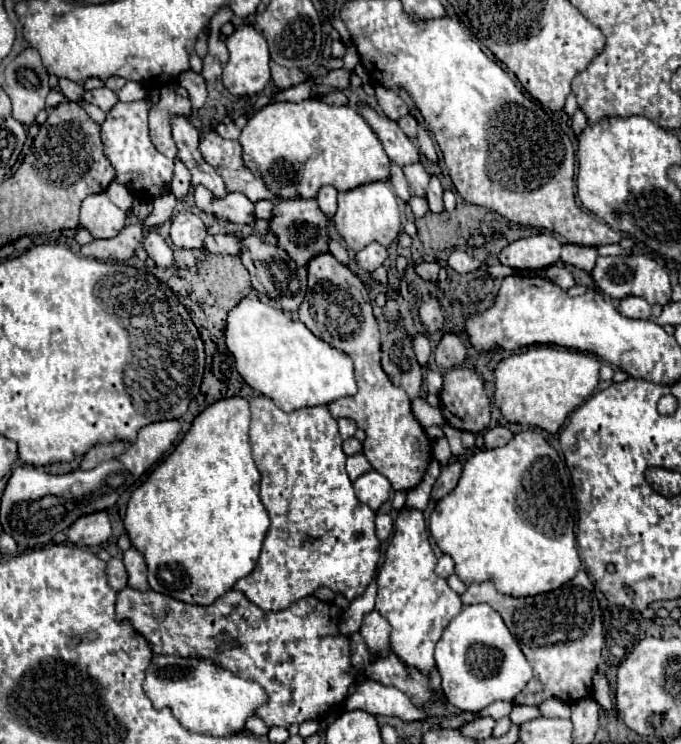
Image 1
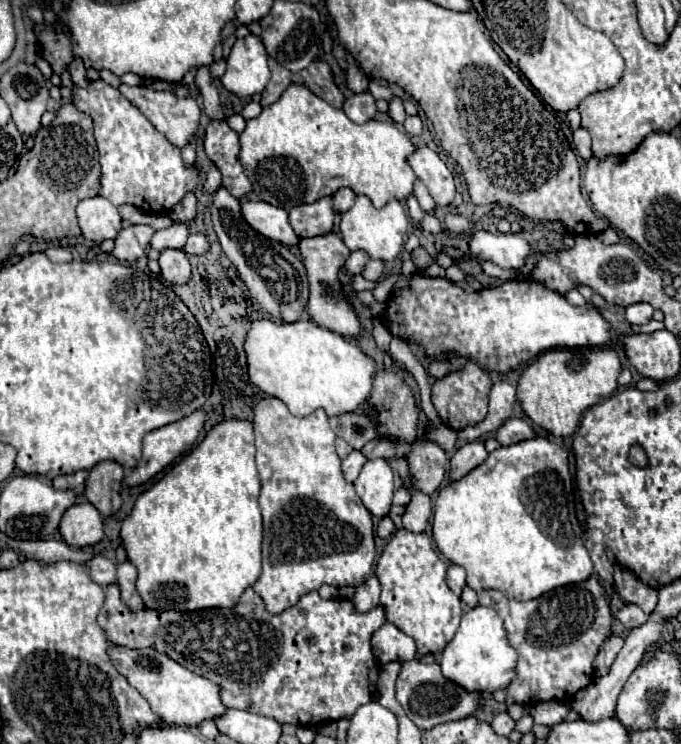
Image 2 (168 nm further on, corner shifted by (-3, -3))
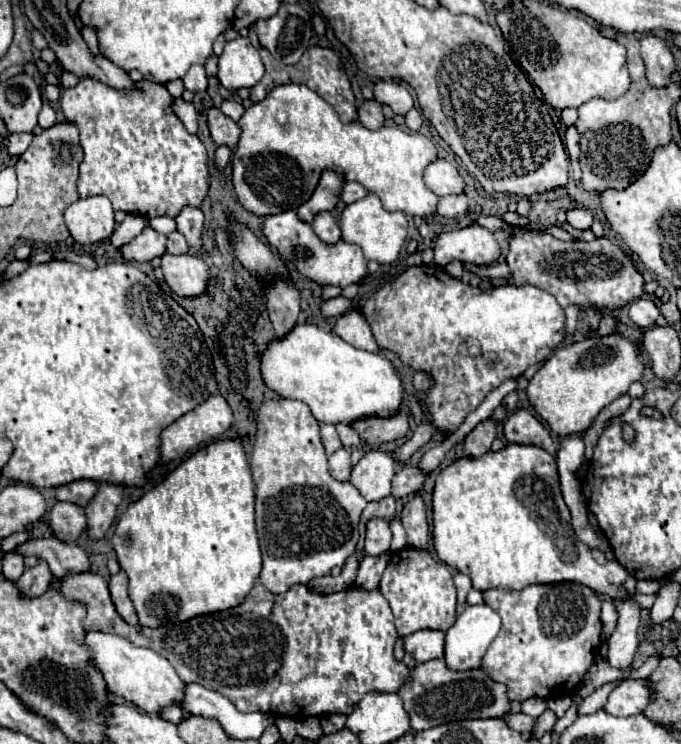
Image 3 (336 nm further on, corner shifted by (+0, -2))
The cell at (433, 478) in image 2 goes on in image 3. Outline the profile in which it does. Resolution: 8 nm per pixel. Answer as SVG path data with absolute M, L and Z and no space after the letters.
M407 463L407 465L403 465L403 467L395 473L393 483L391 483L391 485L393 485L391 495L393 495L395 499L405 497L405 495L411 495L411 493L415 493L417 489L423 487L425 479L427 479L427 475L425 475L421 469L417 469L415 465Z

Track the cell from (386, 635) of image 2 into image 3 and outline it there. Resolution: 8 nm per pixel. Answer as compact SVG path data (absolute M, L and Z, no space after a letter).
M421 629L405 637L405 653L413 655L417 663L431 659L443 659L445 655L445 633L437 629Z

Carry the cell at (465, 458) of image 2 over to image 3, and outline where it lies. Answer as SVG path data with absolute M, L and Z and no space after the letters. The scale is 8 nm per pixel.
M485 419L481 421L471 433L467 433L463 447L465 447L465 455L467 457L479 457L483 453L487 453L491 449L493 439L497 437L497 421L495 419Z

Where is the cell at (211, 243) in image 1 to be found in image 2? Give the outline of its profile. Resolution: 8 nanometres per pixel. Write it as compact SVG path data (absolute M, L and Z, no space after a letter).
M192 234L184 246L186 254L206 254L210 250L210 240L206 234Z

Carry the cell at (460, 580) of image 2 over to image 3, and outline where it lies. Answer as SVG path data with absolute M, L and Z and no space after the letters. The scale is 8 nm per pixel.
M463 573L455 575L455 587L457 587L457 603L465 605L467 603L467 593L471 589L471 579Z

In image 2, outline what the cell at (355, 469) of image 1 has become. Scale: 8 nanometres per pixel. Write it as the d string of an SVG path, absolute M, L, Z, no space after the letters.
M358 450L350 452L350 454L342 460L344 478L346 478L348 482L354 482L354 480L358 478L358 474L360 474L360 470L362 470L362 466L364 466L366 462L368 462L368 458L366 458L362 452L358 452Z

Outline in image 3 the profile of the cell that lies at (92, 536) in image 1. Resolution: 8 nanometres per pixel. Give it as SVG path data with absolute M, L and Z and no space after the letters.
M57 501L49 511L49 525L57 539L69 543L75 541L87 529L87 517L81 507Z

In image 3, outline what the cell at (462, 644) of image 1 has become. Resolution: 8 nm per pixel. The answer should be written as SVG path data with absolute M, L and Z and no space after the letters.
M485 603L481 605L467 605L461 615L457 615L455 623L445 633L445 663L455 671L467 671L481 667L481 659L487 647L493 643L501 629L501 617Z

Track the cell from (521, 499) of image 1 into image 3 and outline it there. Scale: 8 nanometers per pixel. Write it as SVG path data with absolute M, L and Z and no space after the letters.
M507 445L501 451L489 451L479 457L461 457L445 467L433 489L433 545L441 561L471 577L477 591L503 589L519 591L533 583L577 581L591 587L599 595L613 599L633 597L641 607L651 609L657 595L633 595L623 583L627 571L617 561L599 565L591 557L591 549L583 545L573 527L571 515L559 489L559 475L555 459L541 447L533 445Z

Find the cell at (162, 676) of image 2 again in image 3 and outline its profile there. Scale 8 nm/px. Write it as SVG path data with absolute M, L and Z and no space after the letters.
M87 631L85 645L91 651L89 663L101 671L107 683L107 691L115 697L121 697L127 703L137 705L145 713L159 713L161 707L169 707L177 703L177 699L181 699L185 681L177 677L171 663L165 657L157 655L157 651L135 647L131 645L131 641L103 631Z

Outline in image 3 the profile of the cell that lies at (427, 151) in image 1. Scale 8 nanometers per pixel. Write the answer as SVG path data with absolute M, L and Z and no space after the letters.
M379 81L373 91L375 99L383 105L389 105L397 115L405 115L414 106L411 93L399 81Z

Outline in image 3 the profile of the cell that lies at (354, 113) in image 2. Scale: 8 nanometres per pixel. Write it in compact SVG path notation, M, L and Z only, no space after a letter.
M365 101L357 111L357 121L365 125L367 129L379 129L385 125L385 117L381 111L381 103L377 101Z

